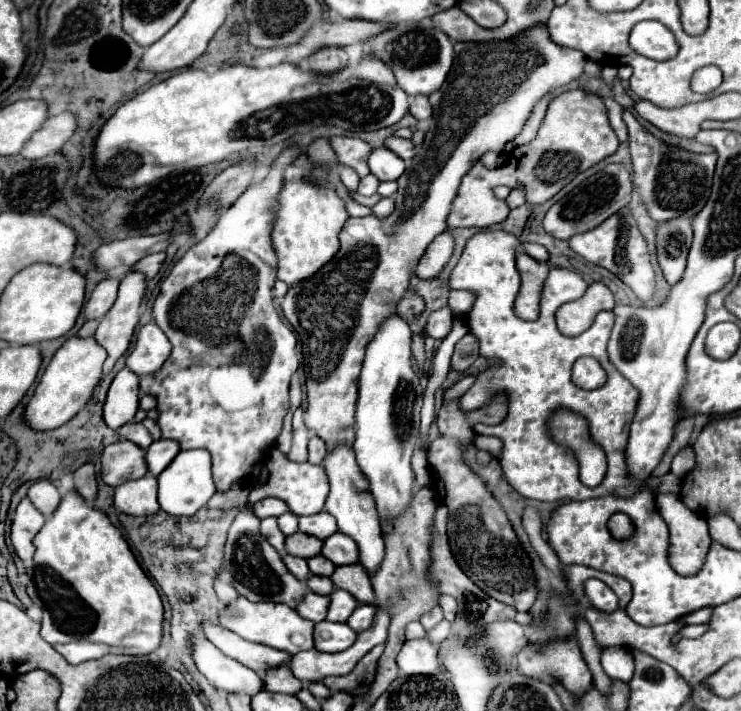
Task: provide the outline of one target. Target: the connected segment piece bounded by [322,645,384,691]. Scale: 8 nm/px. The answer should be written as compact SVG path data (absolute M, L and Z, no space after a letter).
M376 645L356 663L356 667L348 675L326 677L322 683L330 687L332 691L350 691L358 687L370 687L374 681L374 673L376 673L376 661L382 655L382 651L384 651L384 645Z

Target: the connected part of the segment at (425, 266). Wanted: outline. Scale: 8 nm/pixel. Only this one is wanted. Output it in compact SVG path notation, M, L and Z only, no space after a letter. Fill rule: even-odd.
M444 231L428 245L426 253L418 261L416 277L420 277L420 279L434 279L434 277L438 277L440 271L448 265L452 253L454 253L454 237L452 237L452 233Z

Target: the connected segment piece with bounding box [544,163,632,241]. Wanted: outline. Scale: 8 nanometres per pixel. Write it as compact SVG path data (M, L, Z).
M610 163L604 167L604 171L588 177L576 189L572 189L566 197L562 197L556 205L552 205L544 217L544 229L554 239L568 241L572 235L586 233L586 231L598 227L610 215L614 215L622 207L626 207L630 203L630 193L632 193L632 179L630 179L628 167Z

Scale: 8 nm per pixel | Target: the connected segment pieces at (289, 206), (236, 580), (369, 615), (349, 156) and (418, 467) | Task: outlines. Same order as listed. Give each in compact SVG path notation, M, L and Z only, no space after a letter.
M304 179L284 181L272 233L274 249L278 255L278 279L288 285L296 285L318 273L318 269L338 253L338 235L348 219L350 215L346 205L334 189L320 189Z
M246 505L234 519L228 541L224 547L224 571L236 591L244 597L250 597L250 601L274 601L284 603L296 609L298 601L308 593L306 583L298 581L284 565L280 553L262 537L260 533L260 519L254 515L252 507Z
M358 605L358 609L350 615L350 621L346 621L352 629L356 629L356 633L362 633L366 631L370 625L372 625L372 619L376 615L378 607L376 605Z
M332 137L330 143L338 155L340 165L348 165L348 167L356 169L356 173L360 177L366 177L370 173L366 161L368 161L372 147L366 141L362 141L358 137Z
M415 449L411 459L411 465L416 476L417 485L420 488L431 483L432 476L430 475L429 467L427 467L427 456L422 449Z

